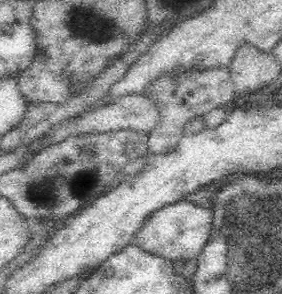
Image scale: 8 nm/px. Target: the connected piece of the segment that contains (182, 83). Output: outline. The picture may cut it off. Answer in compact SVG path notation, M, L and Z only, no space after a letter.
M172 63L164 67L154 79L150 79L139 93L156 108L156 123L147 133L147 145L150 152L168 152L174 148L187 132L192 119L198 114L205 114L208 109L225 105L236 96L229 63L214 65L185 65Z

